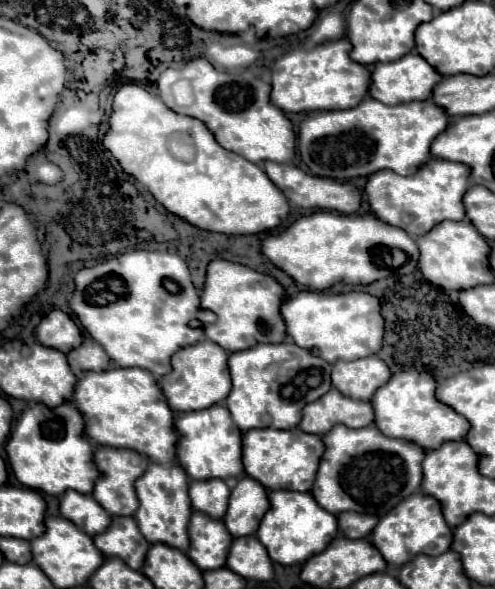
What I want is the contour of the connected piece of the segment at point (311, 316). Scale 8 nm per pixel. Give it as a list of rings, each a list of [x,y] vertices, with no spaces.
[[[299,292],[285,300],[283,318],[287,322],[287,334],[301,348],[317,348],[323,360],[357,360],[363,356],[373,356],[383,346],[385,320],[381,316],[379,298],[367,292],[345,292],[345,294],[327,294],[327,292]]]

